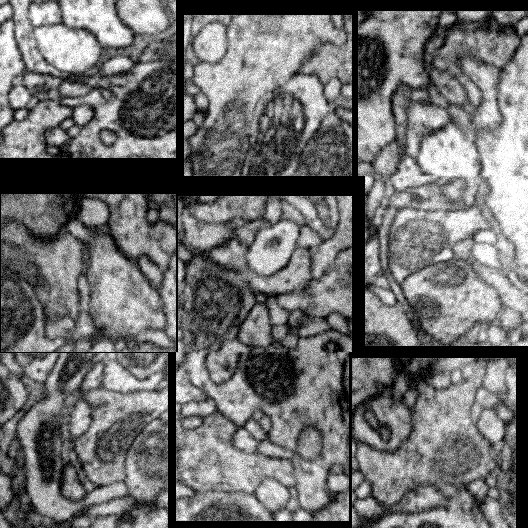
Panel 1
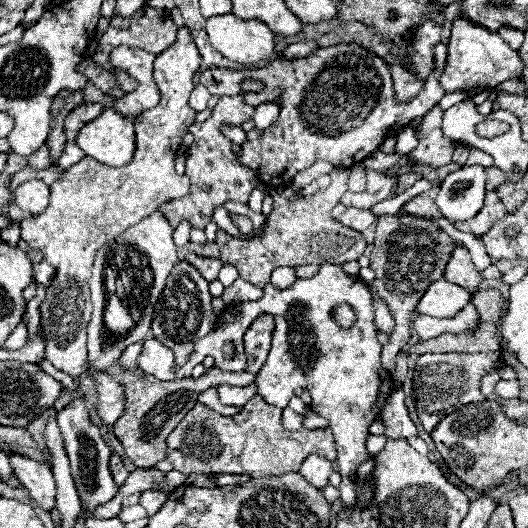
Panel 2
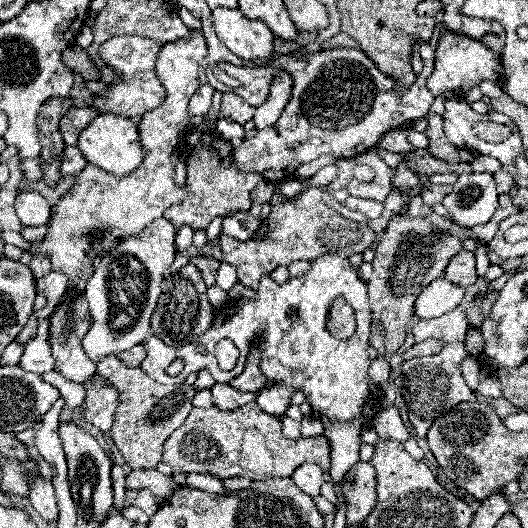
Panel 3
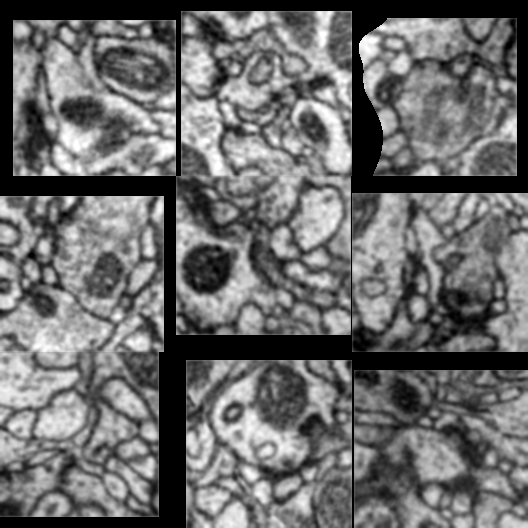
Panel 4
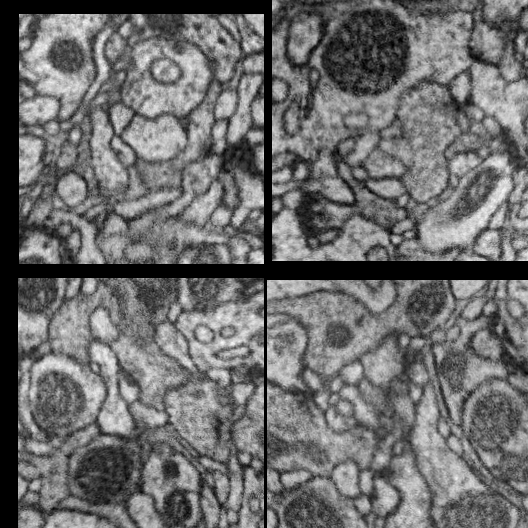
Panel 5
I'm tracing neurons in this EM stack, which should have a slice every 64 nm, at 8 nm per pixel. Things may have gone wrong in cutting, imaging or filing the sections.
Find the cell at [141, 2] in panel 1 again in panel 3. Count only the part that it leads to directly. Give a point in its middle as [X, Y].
[306, 11]

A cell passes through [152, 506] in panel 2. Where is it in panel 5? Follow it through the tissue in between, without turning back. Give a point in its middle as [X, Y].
[222, 488]

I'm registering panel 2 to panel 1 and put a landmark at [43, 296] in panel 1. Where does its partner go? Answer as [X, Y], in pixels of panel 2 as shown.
[392, 70]

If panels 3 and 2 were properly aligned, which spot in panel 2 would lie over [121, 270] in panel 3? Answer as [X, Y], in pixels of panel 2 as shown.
[119, 259]

